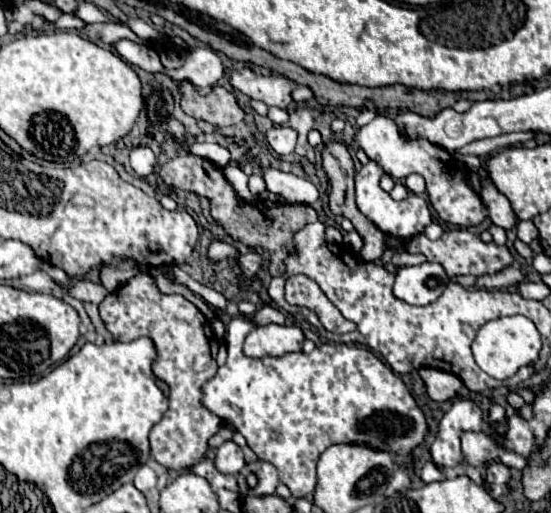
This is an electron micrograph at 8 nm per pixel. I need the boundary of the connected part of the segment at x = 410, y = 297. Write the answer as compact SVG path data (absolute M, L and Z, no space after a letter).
M425 261L423 265L401 267L393 285L393 293L409 305L429 305L447 287L447 273L439 263Z

